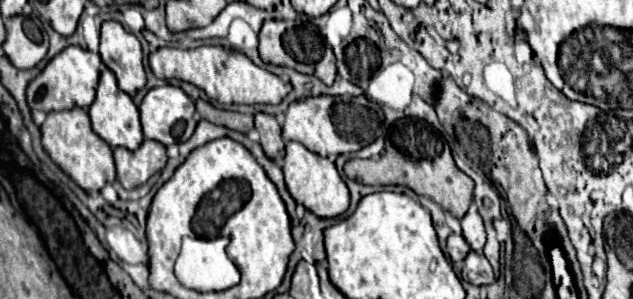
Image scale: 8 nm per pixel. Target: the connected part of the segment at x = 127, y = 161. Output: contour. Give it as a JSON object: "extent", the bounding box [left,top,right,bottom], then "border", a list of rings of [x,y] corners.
{"extent":[114,140,168,190],"border":[[[144,140],[142,146],[134,152],[126,148],[116,148],[114,160],[116,160],[118,182],[126,190],[132,190],[142,186],[152,174],[160,172],[166,166],[168,156],[162,144],[156,144],[154,140]]]}

